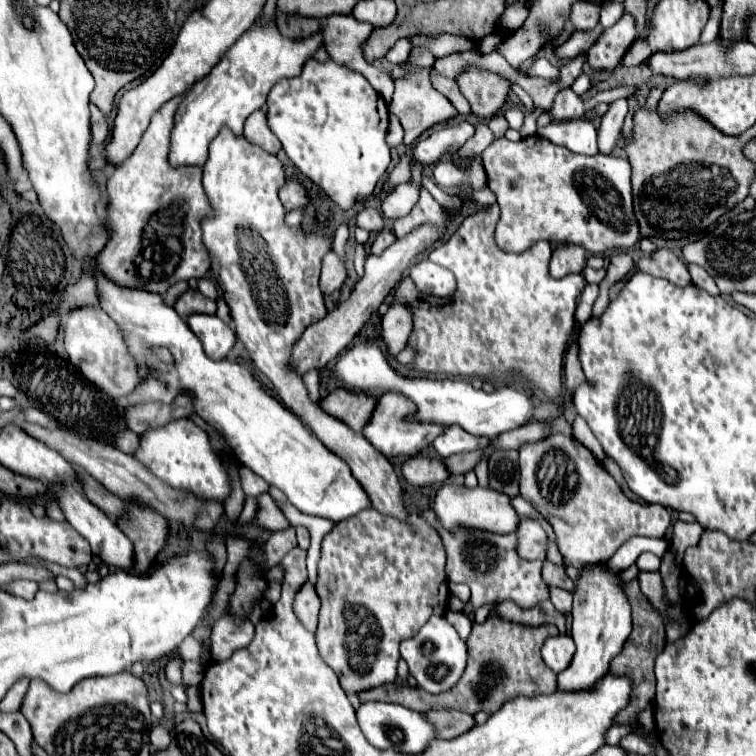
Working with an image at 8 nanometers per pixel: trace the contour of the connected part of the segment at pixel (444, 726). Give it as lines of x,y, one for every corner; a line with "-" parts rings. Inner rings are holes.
453,709
427,711
423,717
435,727
435,733
439,735
437,739
455,739
475,725
471,715
467,715
463,711
453,711

